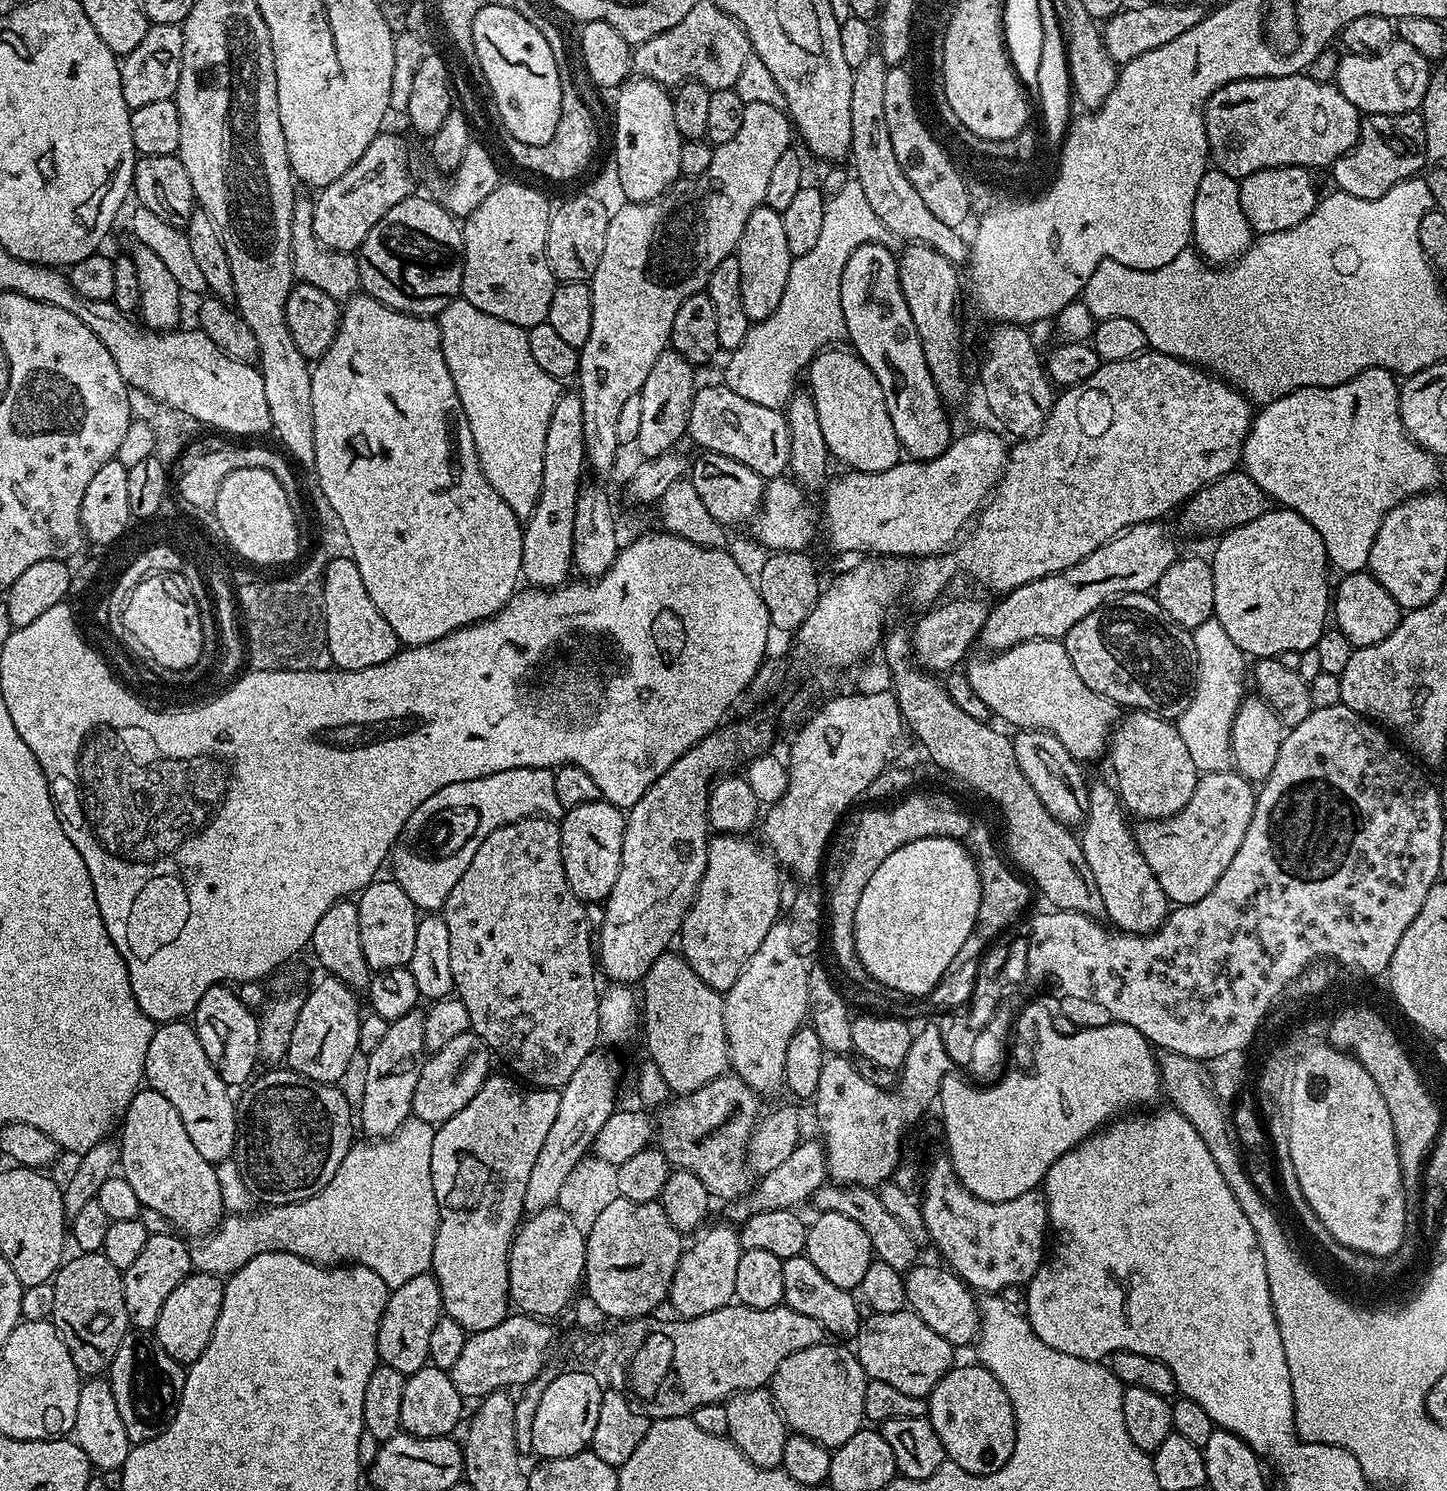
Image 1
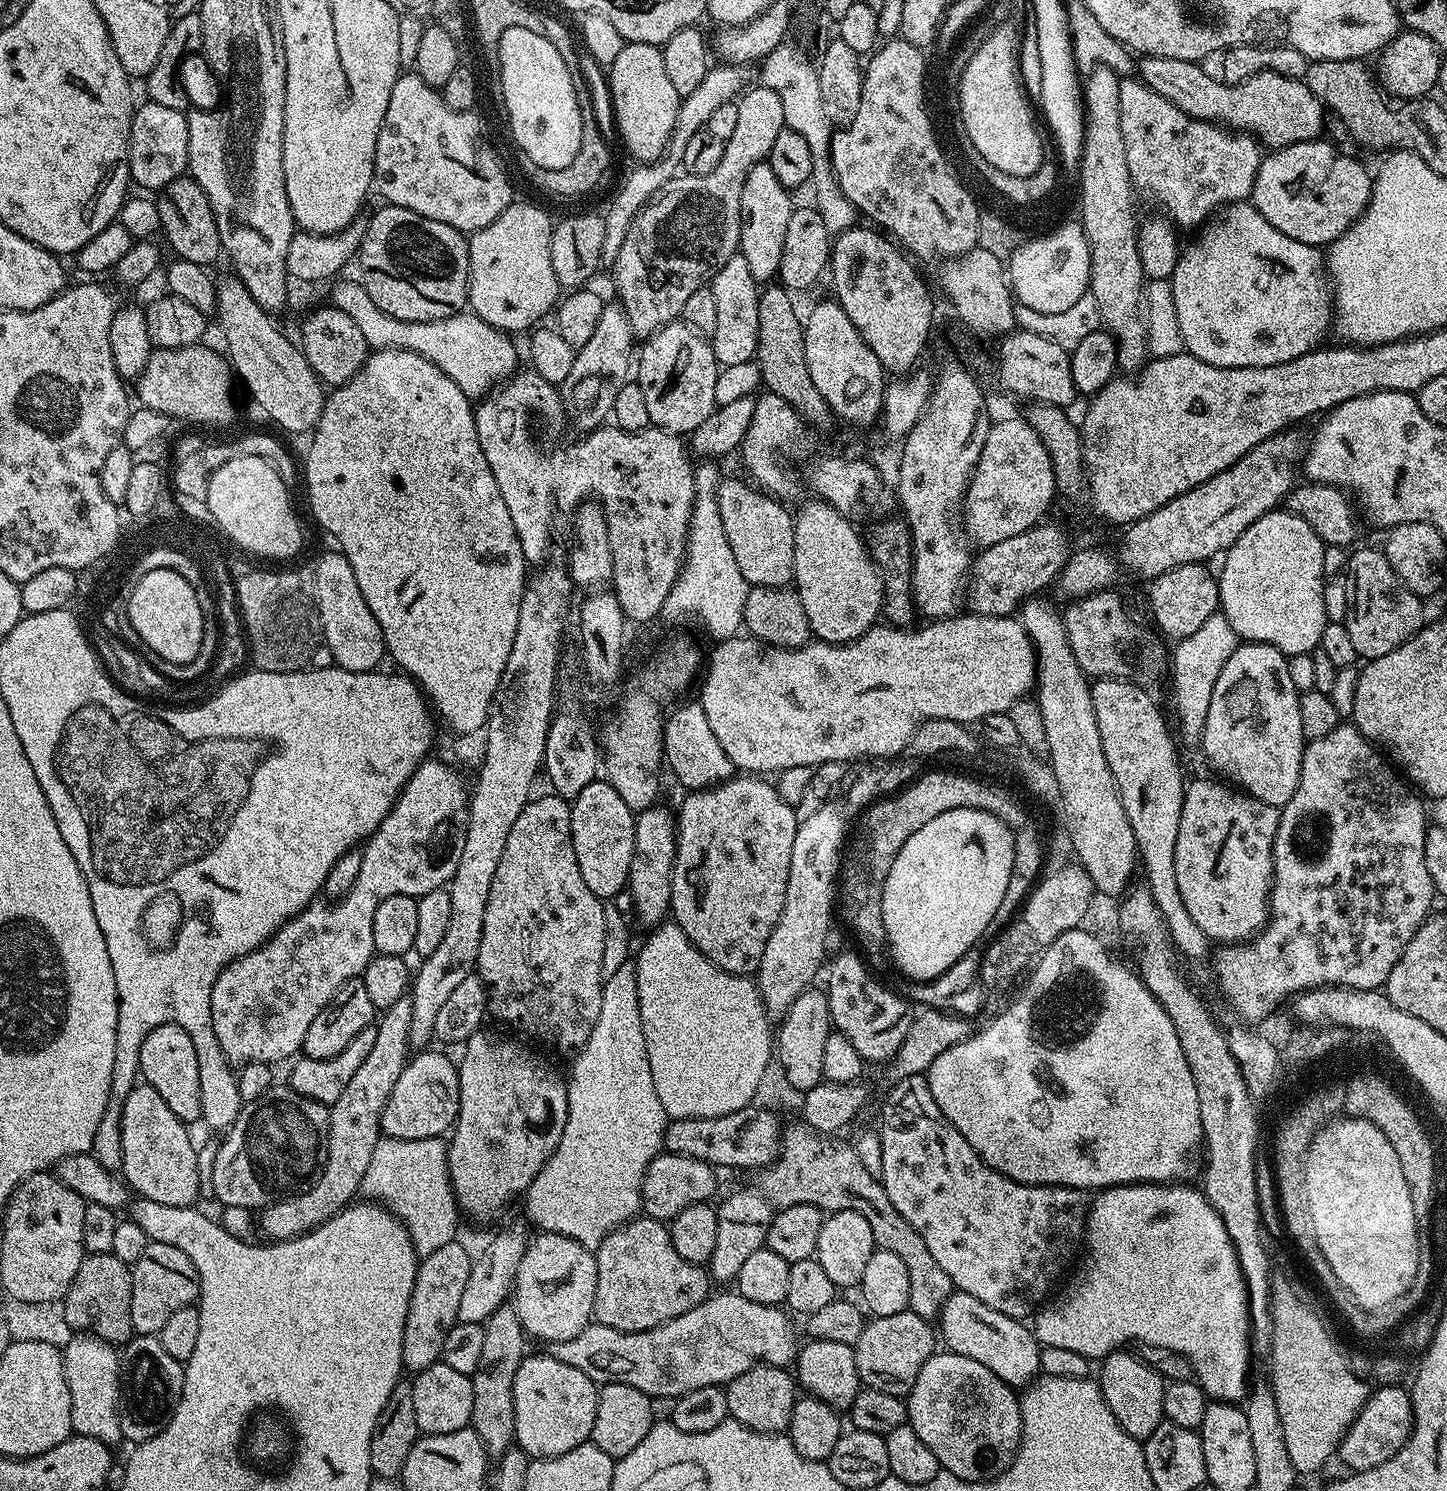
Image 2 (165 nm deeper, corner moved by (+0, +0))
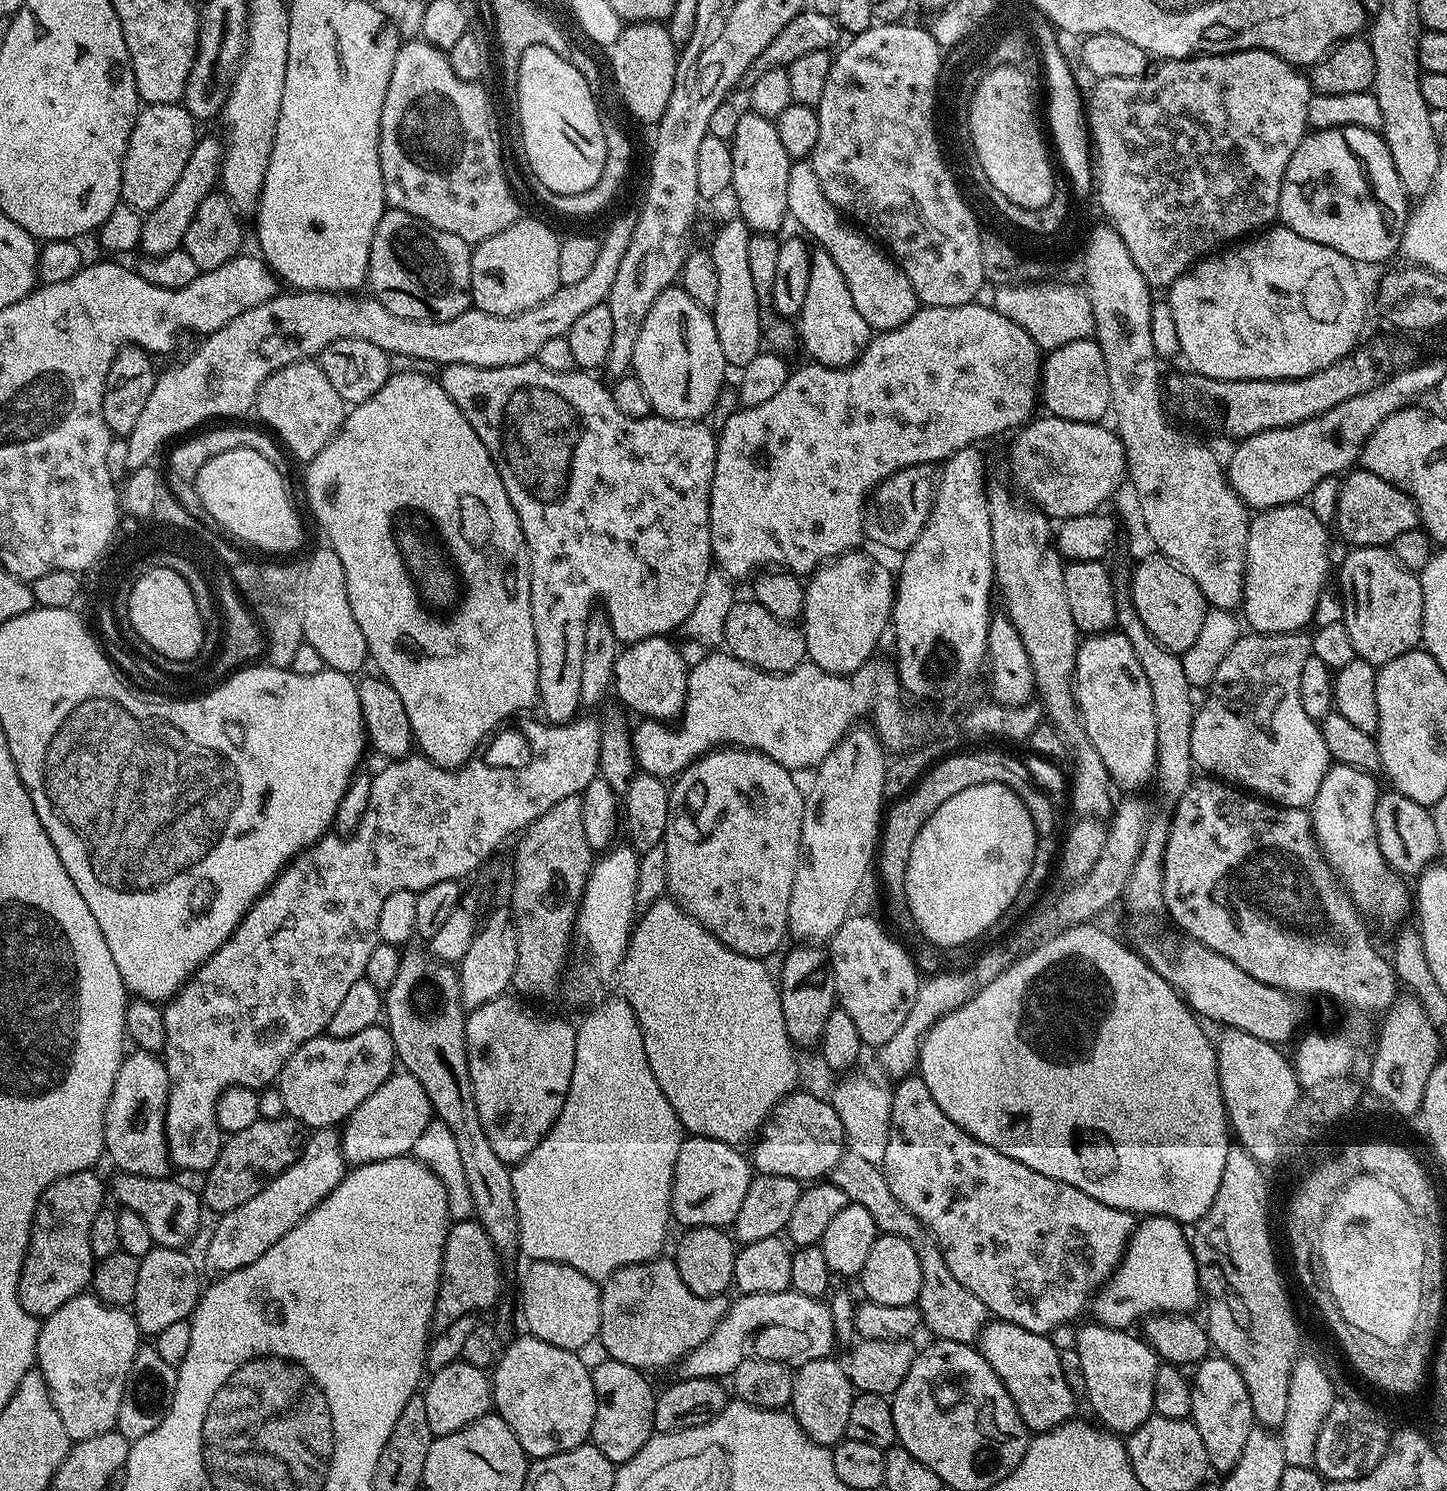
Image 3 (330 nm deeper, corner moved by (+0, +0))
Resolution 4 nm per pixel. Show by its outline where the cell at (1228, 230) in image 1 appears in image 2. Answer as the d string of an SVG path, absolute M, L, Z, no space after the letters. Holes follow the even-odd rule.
M1250 202L1239 204L1225 204L1199 229L1196 241L1181 251L1178 262L1174 266L1170 277L1172 297L1174 298L1174 314L1178 314L1178 330L1180 343L1187 355L1198 358L1202 362L1210 362L1210 366L1223 368L1261 368L1262 366L1278 366L1282 362L1290 362L1302 354L1311 352L1321 343L1320 340L1334 324L1334 289L1326 271L1326 260L1319 247L1303 244L1294 238L1286 238L1282 230L1274 230L1262 214Z

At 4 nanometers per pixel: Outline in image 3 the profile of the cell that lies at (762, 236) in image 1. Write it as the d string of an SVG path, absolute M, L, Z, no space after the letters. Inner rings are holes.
M748 110L738 118L738 130L730 141L734 158L734 178L731 195L736 195L739 219L748 223L756 234L776 234L788 216L786 178L790 178L793 161L778 139L778 130L769 117Z

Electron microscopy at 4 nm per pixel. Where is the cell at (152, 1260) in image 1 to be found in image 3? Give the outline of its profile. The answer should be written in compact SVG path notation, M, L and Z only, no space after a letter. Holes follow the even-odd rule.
M153 1246L146 1255L140 1257L138 1290L134 1290L130 1308L145 1337L155 1338L173 1322L188 1320L195 1312L196 1303L202 1295L202 1283L200 1284L200 1276L196 1273L196 1264L188 1254L178 1248Z

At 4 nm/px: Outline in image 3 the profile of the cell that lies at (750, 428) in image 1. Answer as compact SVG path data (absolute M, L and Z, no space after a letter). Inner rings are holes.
M931 464L906 466L886 479L874 489L866 500L862 513L862 532L880 548L903 554L922 534L932 509L932 499L936 496L937 477Z

